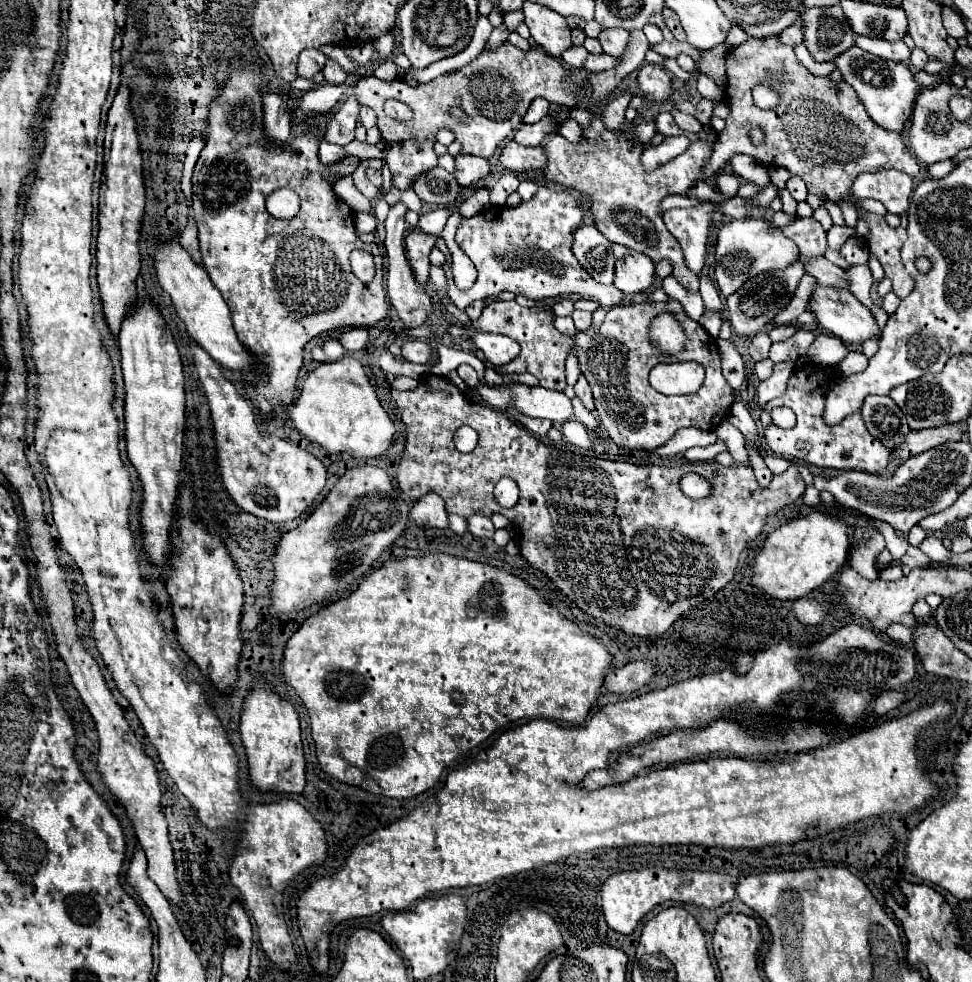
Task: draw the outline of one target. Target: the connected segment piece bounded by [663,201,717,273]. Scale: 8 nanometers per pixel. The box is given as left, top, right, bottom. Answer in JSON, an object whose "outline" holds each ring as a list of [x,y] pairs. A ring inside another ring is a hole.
{"outline":[[[703,201],[701,205],[689,209],[669,209],[663,213],[663,221],[673,237],[679,241],[685,263],[693,273],[701,273],[705,259],[705,245],[709,227],[717,205],[713,201]]]}

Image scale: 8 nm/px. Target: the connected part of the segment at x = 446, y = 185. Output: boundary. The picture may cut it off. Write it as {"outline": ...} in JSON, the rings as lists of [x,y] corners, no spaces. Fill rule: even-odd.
{"outline":[[[437,167],[417,177],[417,181],[413,183],[413,189],[421,197],[421,201],[429,205],[441,205],[445,209],[459,207],[463,199],[463,187],[443,167]]]}

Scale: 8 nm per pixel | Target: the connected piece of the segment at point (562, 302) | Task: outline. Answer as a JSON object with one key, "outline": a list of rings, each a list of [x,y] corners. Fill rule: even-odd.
{"outline":[[[563,297],[563,299],[559,299],[559,301],[553,305],[553,311],[555,311],[555,315],[567,317],[567,315],[573,313],[573,301],[567,299],[567,297]]]}

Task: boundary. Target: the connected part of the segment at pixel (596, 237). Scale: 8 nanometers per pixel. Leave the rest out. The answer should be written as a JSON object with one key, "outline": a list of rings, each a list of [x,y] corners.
{"outline":[[[583,225],[575,233],[573,255],[579,265],[599,283],[613,283],[613,251],[607,237],[595,225]]]}

